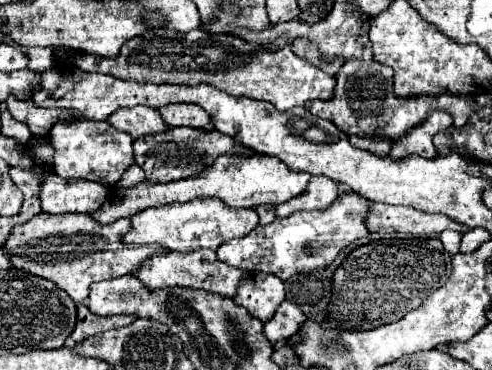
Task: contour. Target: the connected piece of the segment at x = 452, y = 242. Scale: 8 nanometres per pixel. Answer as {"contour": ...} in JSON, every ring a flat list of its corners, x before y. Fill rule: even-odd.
{"contour":[[445,230,445,232,439,234,439,238,441,238,441,242,443,242,443,246,445,246,445,250,449,254,457,254,459,252,459,242,461,242,461,234,459,232]]}

